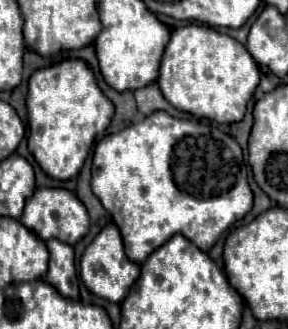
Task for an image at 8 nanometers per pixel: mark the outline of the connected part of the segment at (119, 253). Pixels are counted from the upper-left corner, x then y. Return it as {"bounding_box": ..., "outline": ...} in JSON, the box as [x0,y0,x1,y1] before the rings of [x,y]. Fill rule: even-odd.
{"bounding_box":[80,224,140,304],"outline":[[[108,224],[96,238],[94,242],[84,250],[82,254],[82,260],[80,260],[80,276],[82,276],[82,282],[86,284],[86,288],[104,298],[104,300],[110,300],[110,302],[116,302],[120,304],[130,286],[138,280],[140,276],[140,266],[130,262],[128,256],[124,254],[124,246],[122,246],[122,236],[120,236],[120,230],[114,226],[114,224]]]}

